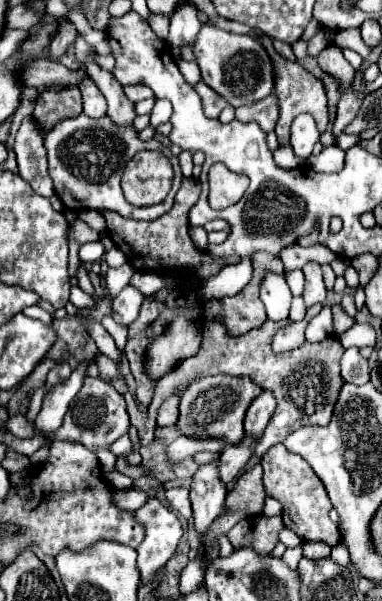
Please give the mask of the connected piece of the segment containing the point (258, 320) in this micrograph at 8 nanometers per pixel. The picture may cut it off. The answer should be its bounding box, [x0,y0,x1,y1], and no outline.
[214,253,284,335]

